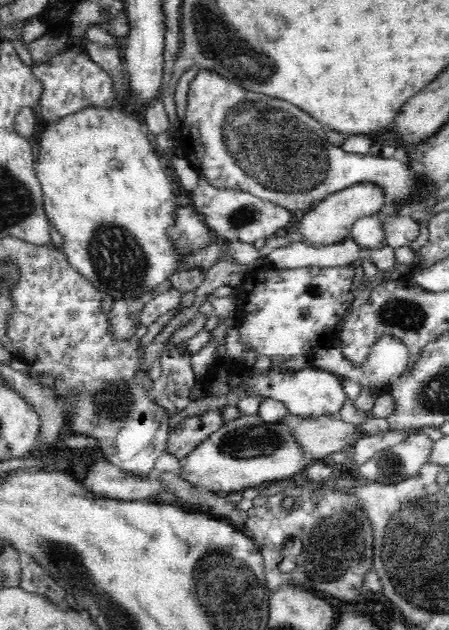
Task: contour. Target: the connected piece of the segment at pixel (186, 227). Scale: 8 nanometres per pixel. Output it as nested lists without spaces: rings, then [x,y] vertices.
[[[180,206],[176,210],[176,226],[170,230],[170,234],[174,240],[180,240],[180,242],[176,242],[180,248],[186,246],[194,254],[200,248],[206,248],[212,244],[210,228],[206,222],[202,222],[202,216],[198,214],[198,210],[194,206],[188,206],[188,208]]]

